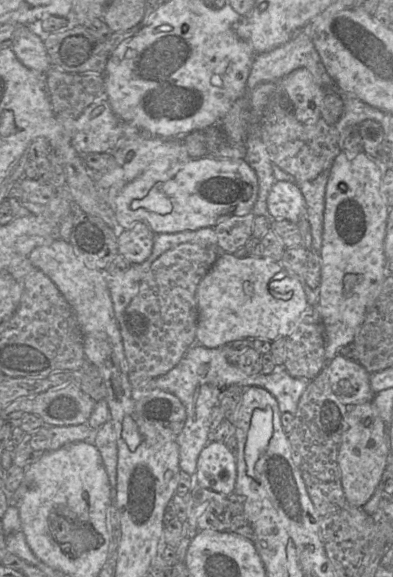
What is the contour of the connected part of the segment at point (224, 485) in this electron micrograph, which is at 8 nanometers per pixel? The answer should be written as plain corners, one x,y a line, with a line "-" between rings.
209,442
198,456
193,477
195,485
228,496
235,491
236,456
224,443

